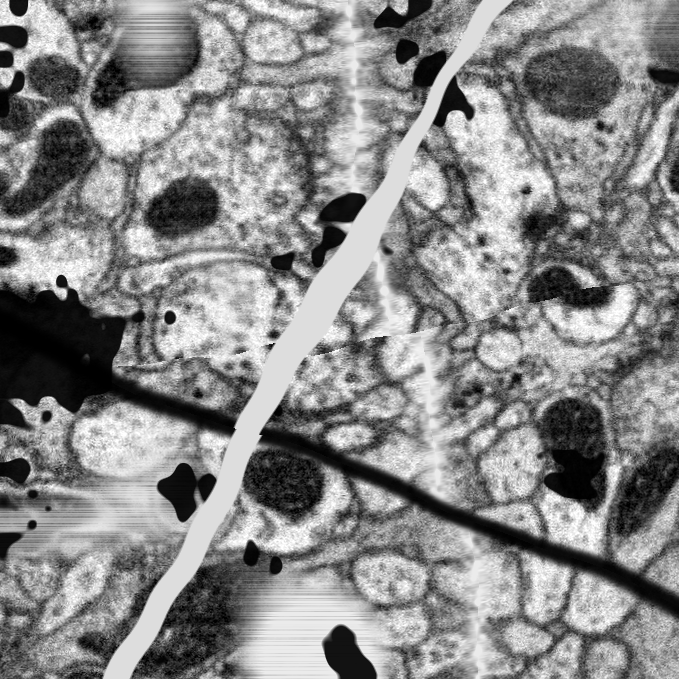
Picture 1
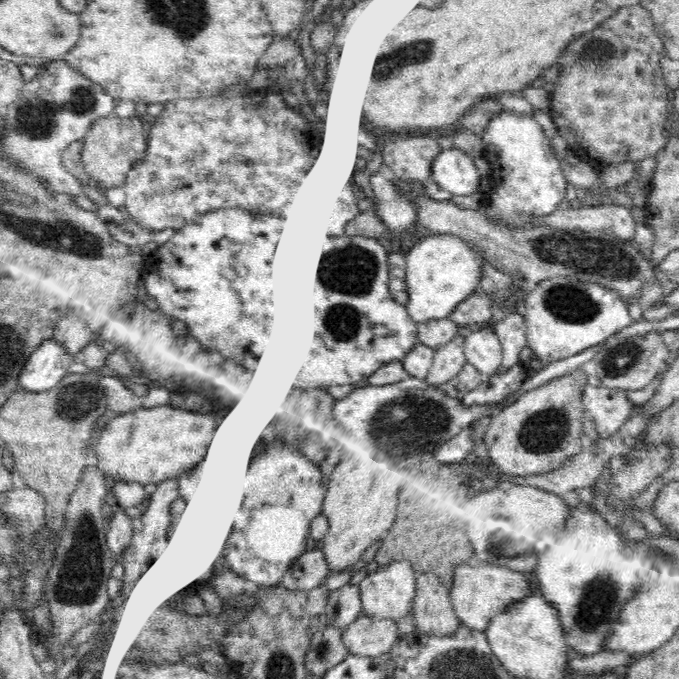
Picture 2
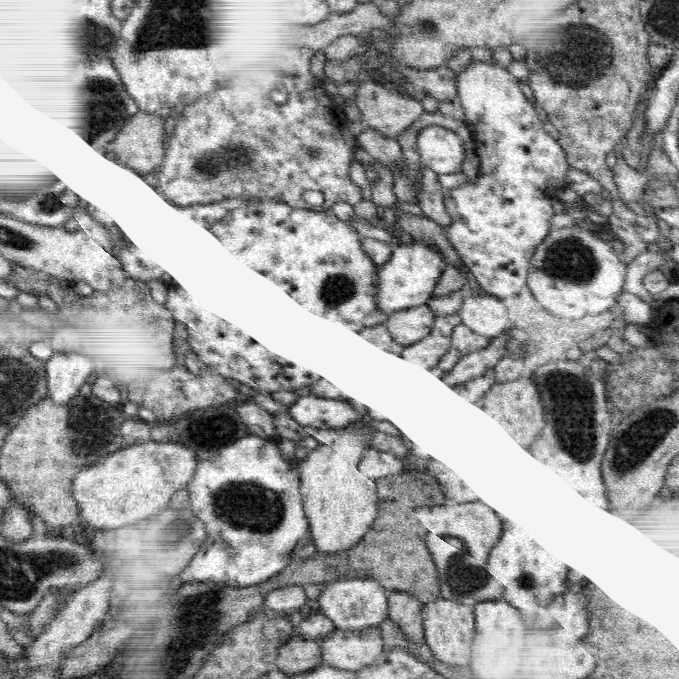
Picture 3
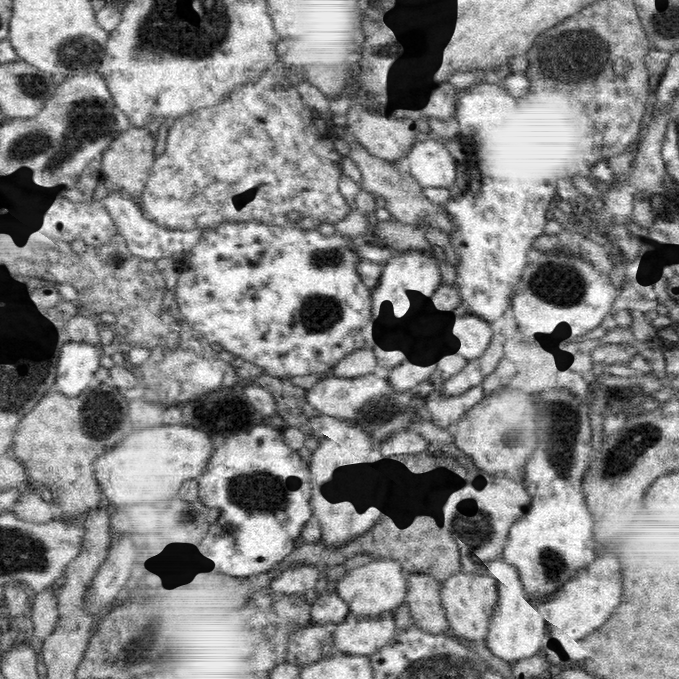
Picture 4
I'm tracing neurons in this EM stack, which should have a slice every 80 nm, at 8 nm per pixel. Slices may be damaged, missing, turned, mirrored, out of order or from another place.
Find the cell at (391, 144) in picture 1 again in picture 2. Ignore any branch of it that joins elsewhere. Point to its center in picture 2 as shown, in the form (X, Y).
(456, 172)

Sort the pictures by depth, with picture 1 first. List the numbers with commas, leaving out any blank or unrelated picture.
1, 3, 4, 2

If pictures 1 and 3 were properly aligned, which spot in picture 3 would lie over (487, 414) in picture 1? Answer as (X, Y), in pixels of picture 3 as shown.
(475, 374)

